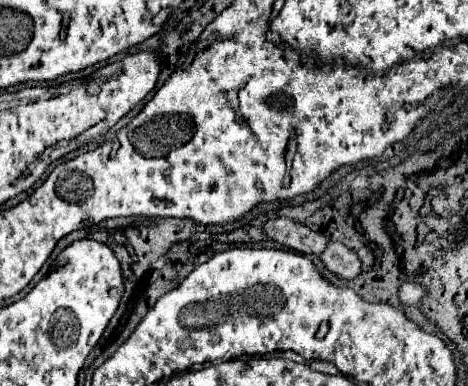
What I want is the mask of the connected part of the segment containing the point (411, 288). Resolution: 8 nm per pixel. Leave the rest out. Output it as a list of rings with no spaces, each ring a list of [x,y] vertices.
[[[405,282],[401,288],[399,288],[399,300],[401,304],[407,304],[407,306],[415,306],[421,302],[421,298],[425,296],[425,290],[417,284],[411,284],[411,282]]]

